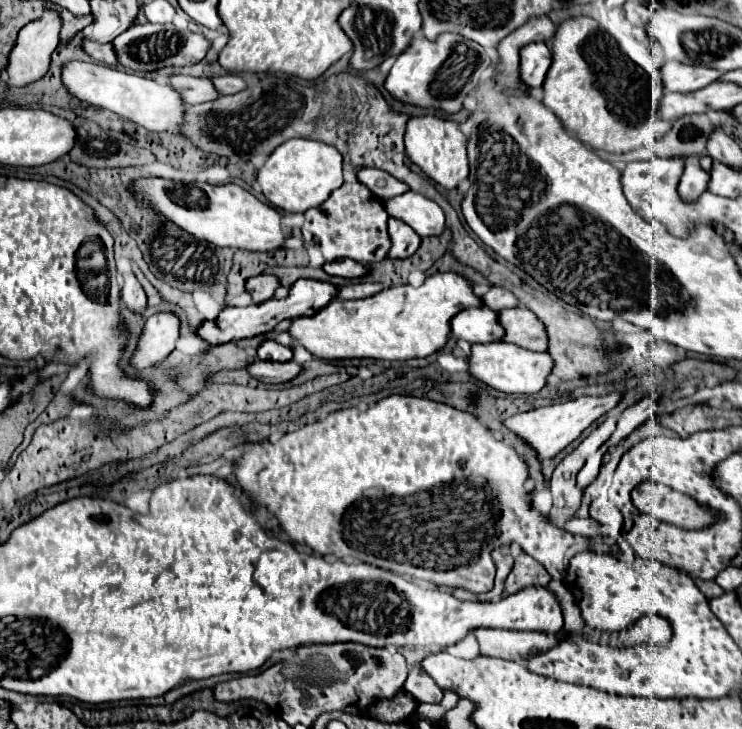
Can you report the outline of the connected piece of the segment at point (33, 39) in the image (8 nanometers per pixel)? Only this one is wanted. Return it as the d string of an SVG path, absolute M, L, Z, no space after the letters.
M45 11L39 21L27 23L11 51L11 73L7 87L25 87L47 75L51 53L59 45L59 15Z

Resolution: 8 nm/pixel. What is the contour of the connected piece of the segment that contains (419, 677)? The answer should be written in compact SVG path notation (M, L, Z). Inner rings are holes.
M415 665L415 669L409 671L405 689L419 703L441 703L443 701L443 691L433 683L433 679L427 673L423 673L421 665Z

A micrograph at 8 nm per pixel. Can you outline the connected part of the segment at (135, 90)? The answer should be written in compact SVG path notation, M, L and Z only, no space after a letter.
M73 61L63 65L63 83L69 89L69 93L75 95L77 99L95 107L109 109L149 131L179 133L179 129L183 127L187 103L179 97L179 91L167 83L157 83L155 79L119 71L117 67L83 63L83 61Z

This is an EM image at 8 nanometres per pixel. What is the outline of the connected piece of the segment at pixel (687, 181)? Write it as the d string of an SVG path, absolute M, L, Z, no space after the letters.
M687 161L677 191L687 203L697 201L707 191L707 179L709 179L707 171L703 171L699 165L693 165L691 161Z

